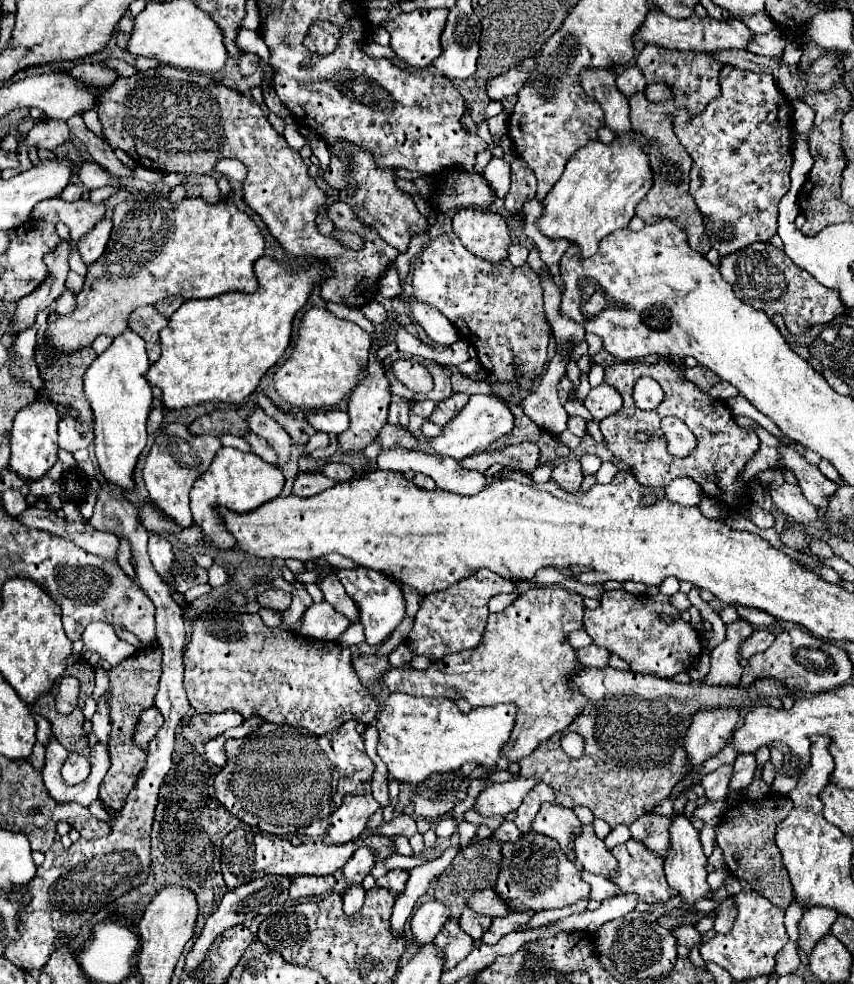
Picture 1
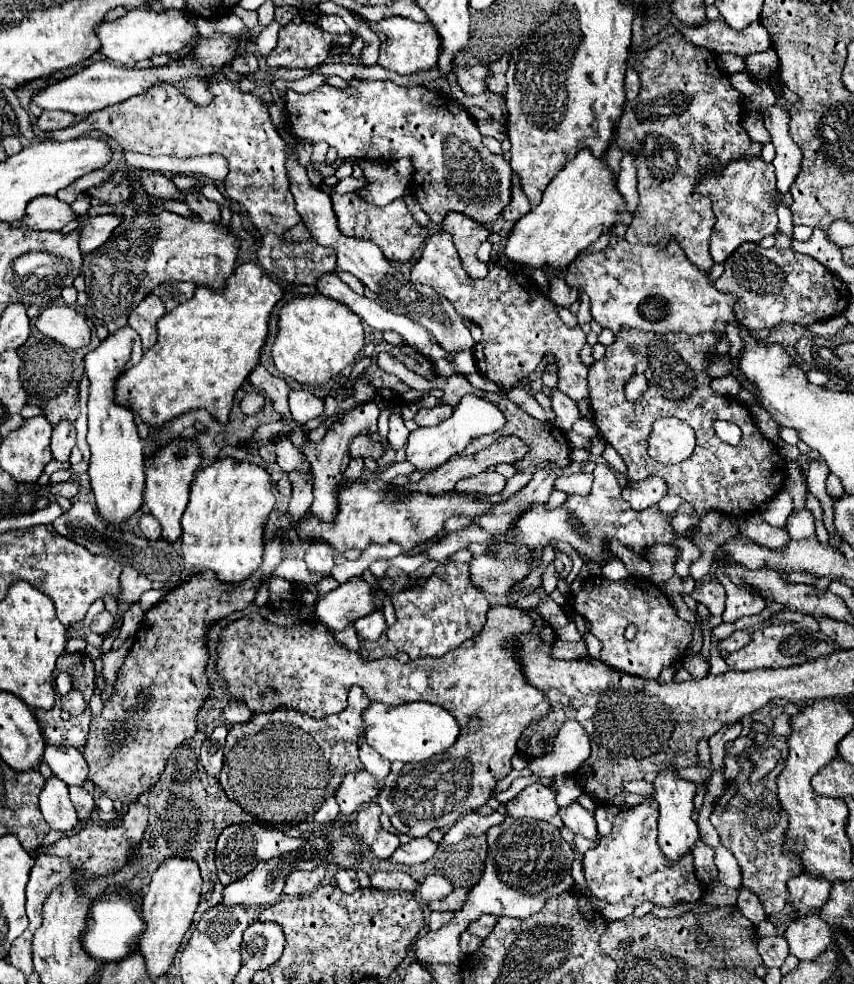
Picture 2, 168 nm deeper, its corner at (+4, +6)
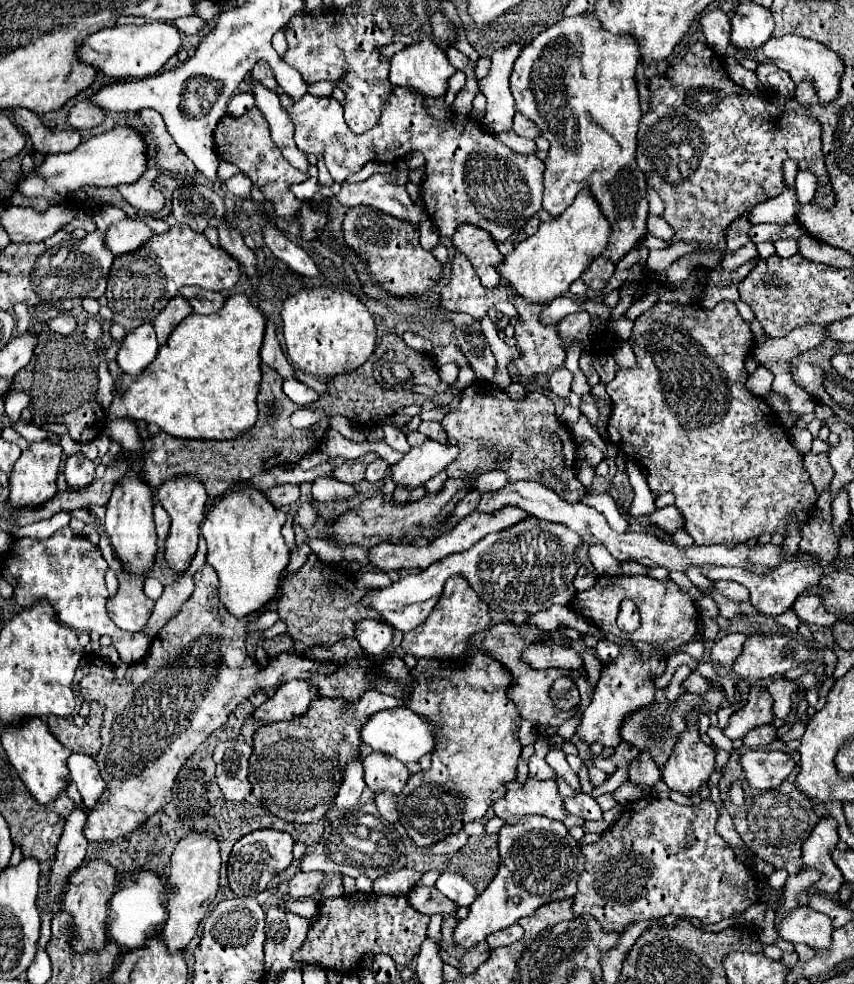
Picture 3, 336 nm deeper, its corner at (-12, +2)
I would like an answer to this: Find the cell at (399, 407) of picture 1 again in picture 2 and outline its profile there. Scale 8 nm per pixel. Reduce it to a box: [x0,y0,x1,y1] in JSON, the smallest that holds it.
[388,413,410,451]

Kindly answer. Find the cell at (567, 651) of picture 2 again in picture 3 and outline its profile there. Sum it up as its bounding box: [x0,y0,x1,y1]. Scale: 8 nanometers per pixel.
[522,643,584,669]

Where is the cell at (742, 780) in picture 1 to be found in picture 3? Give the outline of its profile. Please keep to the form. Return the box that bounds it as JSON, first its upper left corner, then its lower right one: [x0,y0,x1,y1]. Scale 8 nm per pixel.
[742,725,776,749]

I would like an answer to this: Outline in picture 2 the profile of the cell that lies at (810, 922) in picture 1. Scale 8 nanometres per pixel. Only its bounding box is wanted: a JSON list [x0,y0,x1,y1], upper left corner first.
[788,871,830,917]

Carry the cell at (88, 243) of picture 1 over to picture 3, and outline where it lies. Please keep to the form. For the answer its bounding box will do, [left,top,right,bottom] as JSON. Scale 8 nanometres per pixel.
[106,217,152,255]

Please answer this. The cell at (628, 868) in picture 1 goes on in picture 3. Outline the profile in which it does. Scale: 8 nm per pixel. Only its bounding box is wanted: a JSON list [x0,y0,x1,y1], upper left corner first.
[572,795,762,933]

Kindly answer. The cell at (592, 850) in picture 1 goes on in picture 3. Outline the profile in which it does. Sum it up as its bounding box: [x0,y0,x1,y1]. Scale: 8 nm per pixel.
[564,793,602,821]

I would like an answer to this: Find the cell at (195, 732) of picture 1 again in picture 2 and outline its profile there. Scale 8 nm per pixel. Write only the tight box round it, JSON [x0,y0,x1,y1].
[224,701,254,723]

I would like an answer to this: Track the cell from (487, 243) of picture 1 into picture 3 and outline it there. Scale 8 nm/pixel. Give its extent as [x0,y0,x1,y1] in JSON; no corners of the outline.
[452,225,504,289]

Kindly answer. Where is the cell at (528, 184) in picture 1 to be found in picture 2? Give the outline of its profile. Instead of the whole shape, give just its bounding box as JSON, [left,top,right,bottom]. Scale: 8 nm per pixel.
[502,177,532,221]

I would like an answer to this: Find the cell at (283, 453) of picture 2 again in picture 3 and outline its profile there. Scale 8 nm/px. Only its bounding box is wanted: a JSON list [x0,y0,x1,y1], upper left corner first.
[312,475,356,503]

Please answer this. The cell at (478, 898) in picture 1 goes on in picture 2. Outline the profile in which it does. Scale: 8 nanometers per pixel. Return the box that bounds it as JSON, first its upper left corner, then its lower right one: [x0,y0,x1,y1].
[426,889,468,911]

